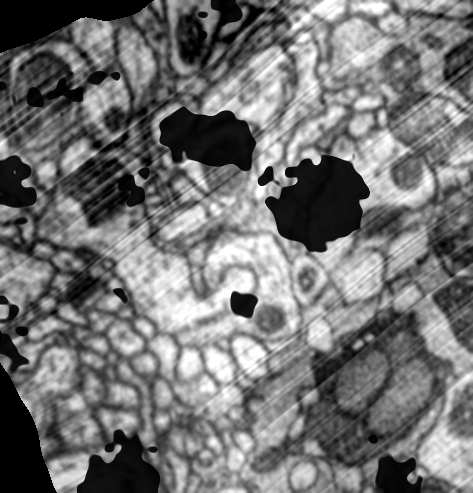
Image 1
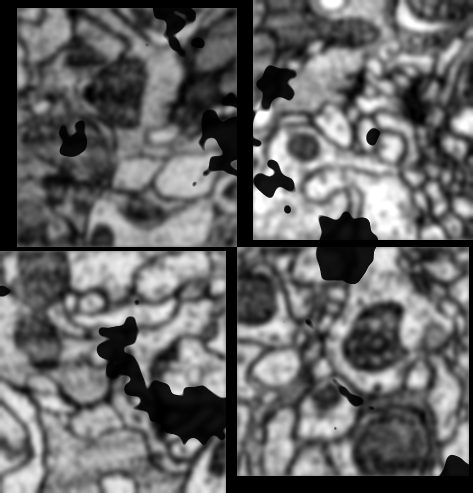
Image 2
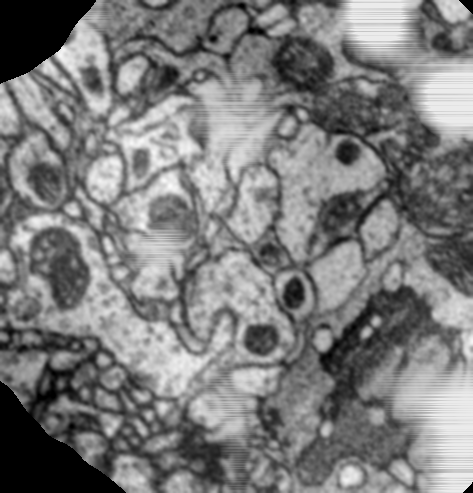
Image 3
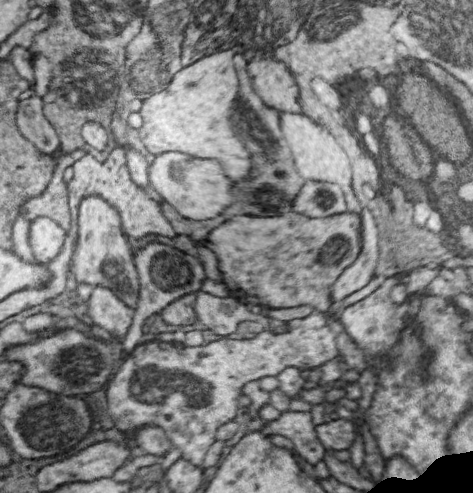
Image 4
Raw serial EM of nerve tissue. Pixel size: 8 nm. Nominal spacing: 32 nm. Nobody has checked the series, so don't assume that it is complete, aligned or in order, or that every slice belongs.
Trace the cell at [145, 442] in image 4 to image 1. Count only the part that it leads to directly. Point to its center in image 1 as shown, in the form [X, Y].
[45, 175]

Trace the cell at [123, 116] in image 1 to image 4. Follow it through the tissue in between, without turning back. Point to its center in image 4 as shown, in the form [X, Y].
[66, 363]

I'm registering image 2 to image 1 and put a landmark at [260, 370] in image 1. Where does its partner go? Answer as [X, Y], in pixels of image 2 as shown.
[329, 108]

